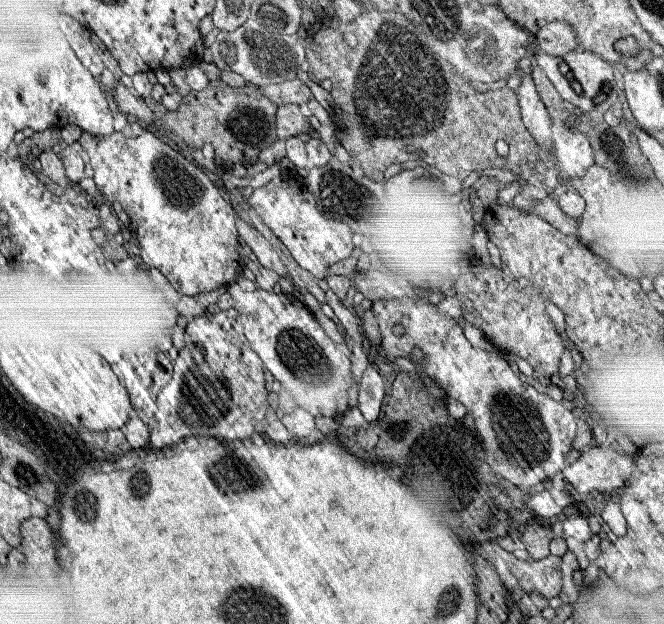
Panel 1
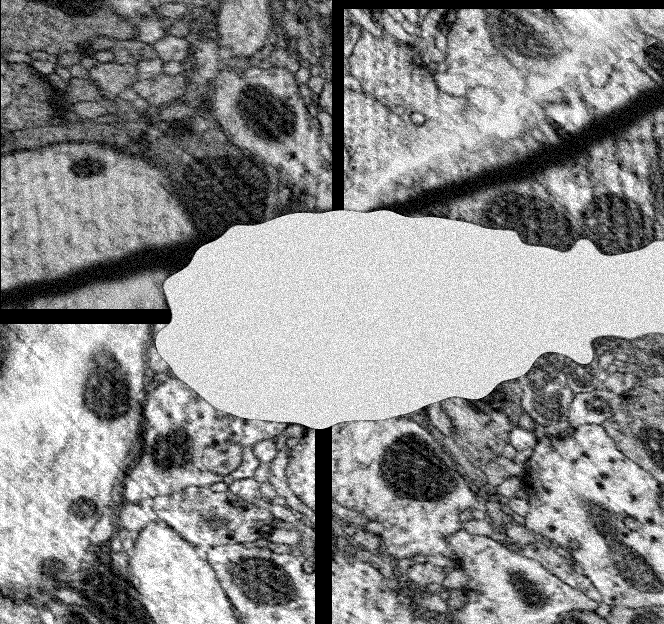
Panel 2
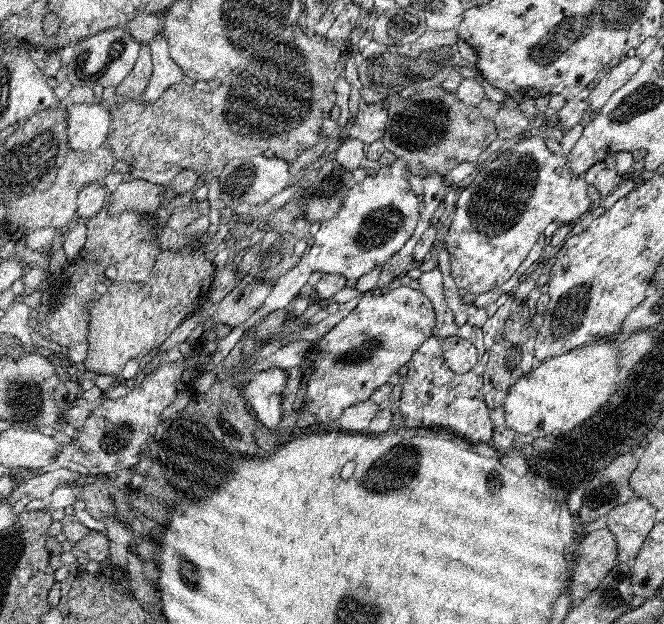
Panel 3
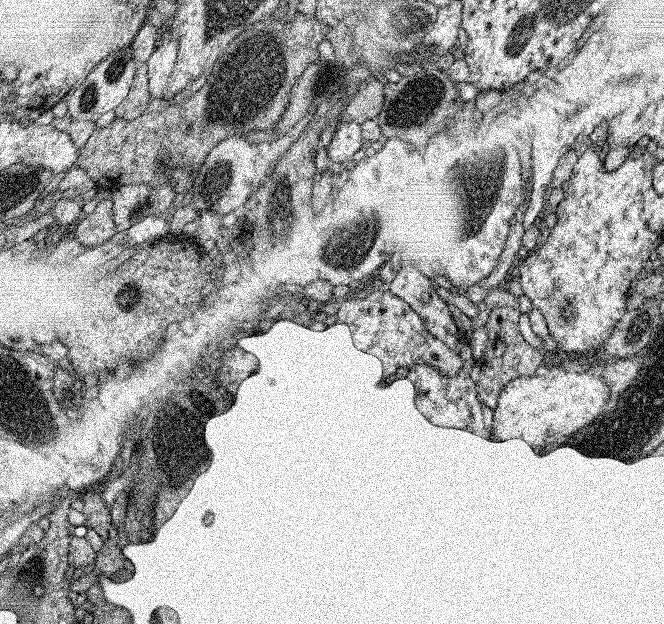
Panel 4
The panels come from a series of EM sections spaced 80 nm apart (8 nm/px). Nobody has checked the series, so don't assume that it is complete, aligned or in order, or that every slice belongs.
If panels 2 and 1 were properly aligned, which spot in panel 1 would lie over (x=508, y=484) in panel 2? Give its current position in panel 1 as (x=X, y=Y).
(x=161, y=92)

